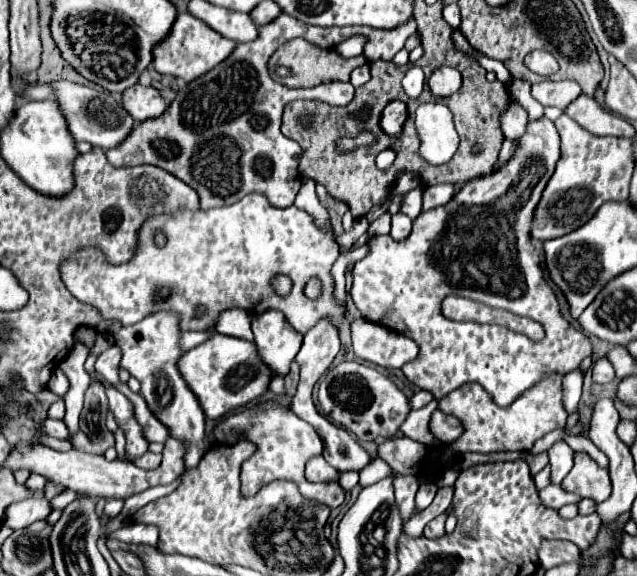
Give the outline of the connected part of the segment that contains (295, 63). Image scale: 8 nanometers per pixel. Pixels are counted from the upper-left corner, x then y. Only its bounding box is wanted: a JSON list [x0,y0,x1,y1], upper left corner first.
[268,38,366,88]

